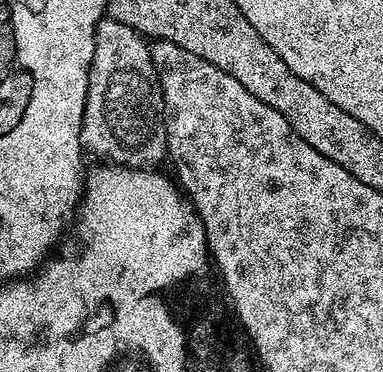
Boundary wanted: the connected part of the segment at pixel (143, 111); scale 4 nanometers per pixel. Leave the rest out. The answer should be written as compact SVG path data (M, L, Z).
M103 17L94 29L94 52L91 55L89 83L86 89L86 108L82 117L82 146L89 154L91 151L98 158L95 160L105 161L107 164L116 167L133 167L135 169L153 168L155 165L158 165L161 159L165 160L168 155L166 149L166 113L162 110L162 91L158 87L158 78L152 65L149 46L143 39L143 36L139 35L137 31L109 17Z

